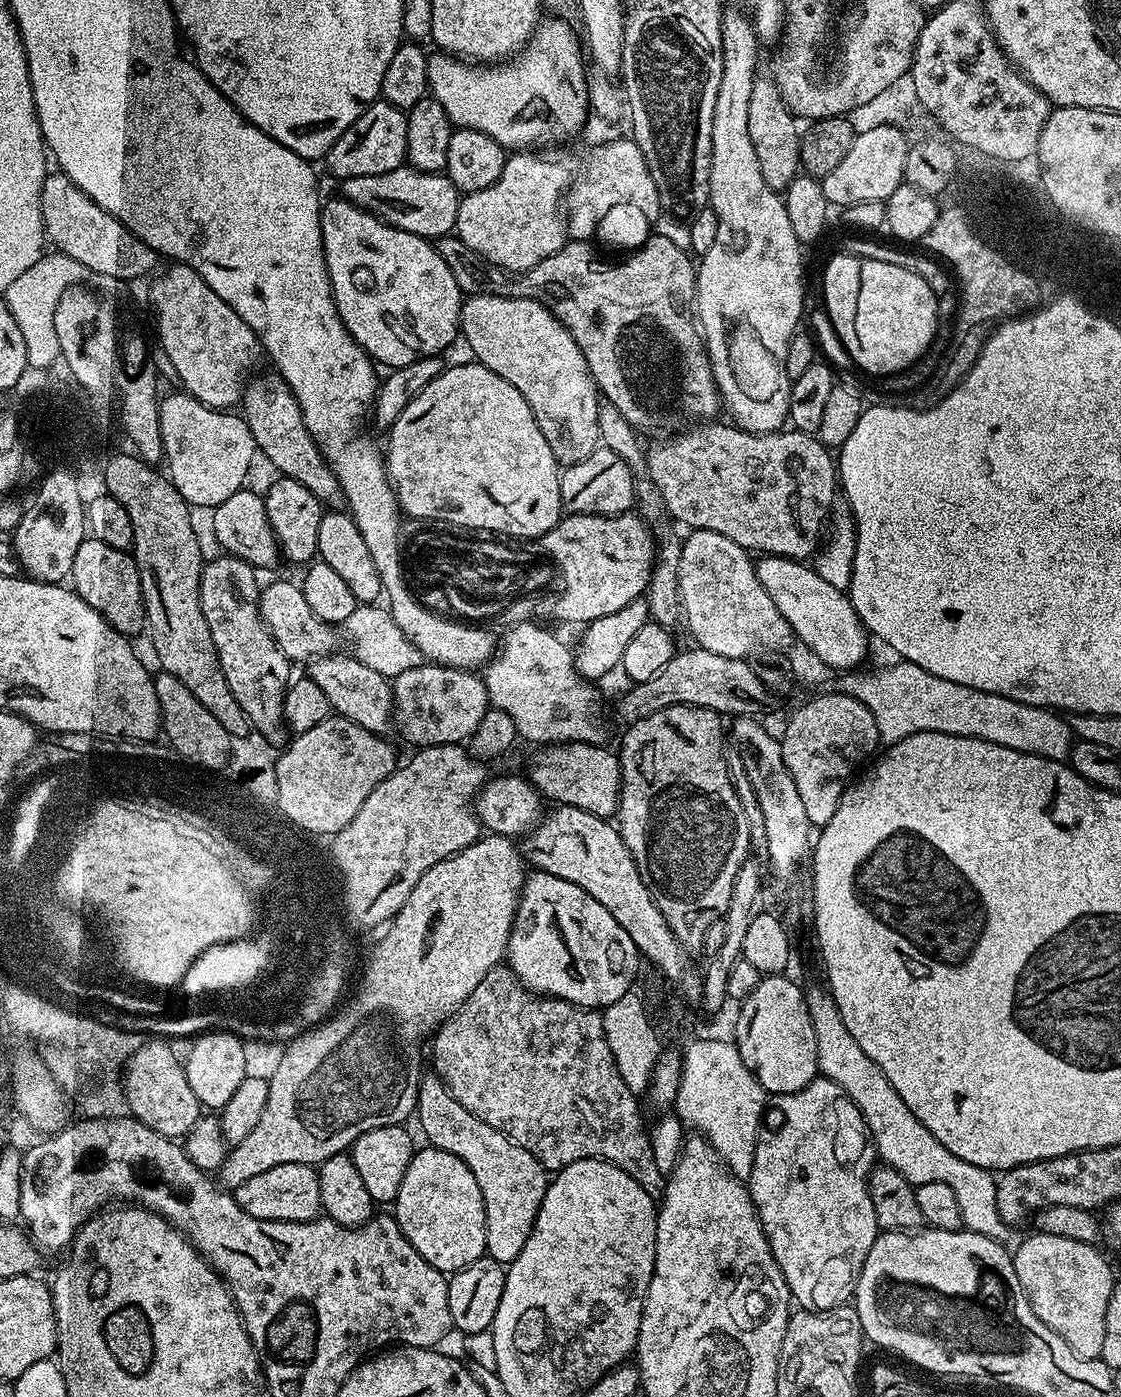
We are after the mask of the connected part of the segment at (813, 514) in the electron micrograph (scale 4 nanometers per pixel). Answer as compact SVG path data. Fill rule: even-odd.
M720 422L697 423L675 438L661 439L664 440L661 444L647 449L647 479L652 479L651 485L664 499L669 514L685 524L685 529L705 528L726 534L726 538L753 553L807 561L807 556L811 557L821 547L833 511L832 503L836 496L838 500L838 464L833 453L810 432L777 430L753 434L728 422L716 423Z

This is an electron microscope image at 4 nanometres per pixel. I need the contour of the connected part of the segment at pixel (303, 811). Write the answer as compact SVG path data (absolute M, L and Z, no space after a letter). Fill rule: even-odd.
M329 714L322 722L318 722L318 726L310 726L310 730L293 735L287 747L277 755L281 756L274 760L284 809L287 809L293 820L320 831L332 831L345 822L349 823L350 818L362 810L362 802L366 802L370 790L374 790L378 782L382 782L398 767L396 752L384 739L383 735L335 714Z

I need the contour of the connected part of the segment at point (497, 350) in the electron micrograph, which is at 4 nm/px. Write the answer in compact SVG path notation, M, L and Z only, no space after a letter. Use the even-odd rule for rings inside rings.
M469 296L460 306L460 332L462 340L476 355L473 357L494 370L498 378L506 378L506 382L510 382L510 386L514 386L514 390L526 398L538 422L538 430L542 430L542 438L546 438L546 442L550 442L550 450L554 450L557 464L577 464L590 458L590 454L601 447L598 428L598 410L602 403L600 389L588 369L578 342L574 342L564 323L545 304L527 296Z

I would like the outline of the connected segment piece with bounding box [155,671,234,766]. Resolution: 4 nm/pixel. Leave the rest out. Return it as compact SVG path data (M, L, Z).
M161 671L159 675L155 677L155 682L162 732L163 735L168 735L168 740L172 743L173 750L177 752L177 757L190 756L208 766L228 766L230 750L234 742L226 728L190 690L186 690L186 686L182 686L178 678L174 678L174 674Z

